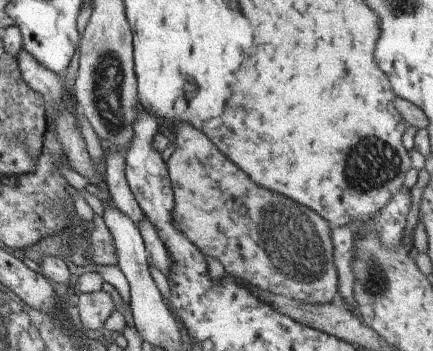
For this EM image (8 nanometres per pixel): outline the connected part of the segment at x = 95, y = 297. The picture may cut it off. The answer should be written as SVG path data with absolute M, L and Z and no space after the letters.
M104 289L93 293L78 292L78 310L84 328L102 330L108 317L116 310L114 300Z

